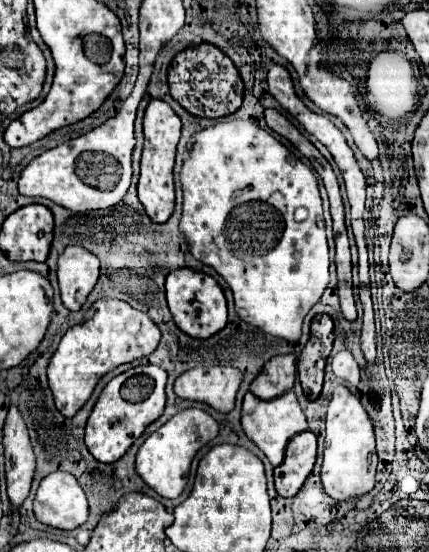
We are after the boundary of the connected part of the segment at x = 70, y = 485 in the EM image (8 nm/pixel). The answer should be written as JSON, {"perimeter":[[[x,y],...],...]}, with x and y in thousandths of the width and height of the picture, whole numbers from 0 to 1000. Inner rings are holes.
{"perimeter":[[[124,855],[96,870],[77,906],[91,946],[133,960],[175,960],[203,946],[203,902],[170,859]]]}

